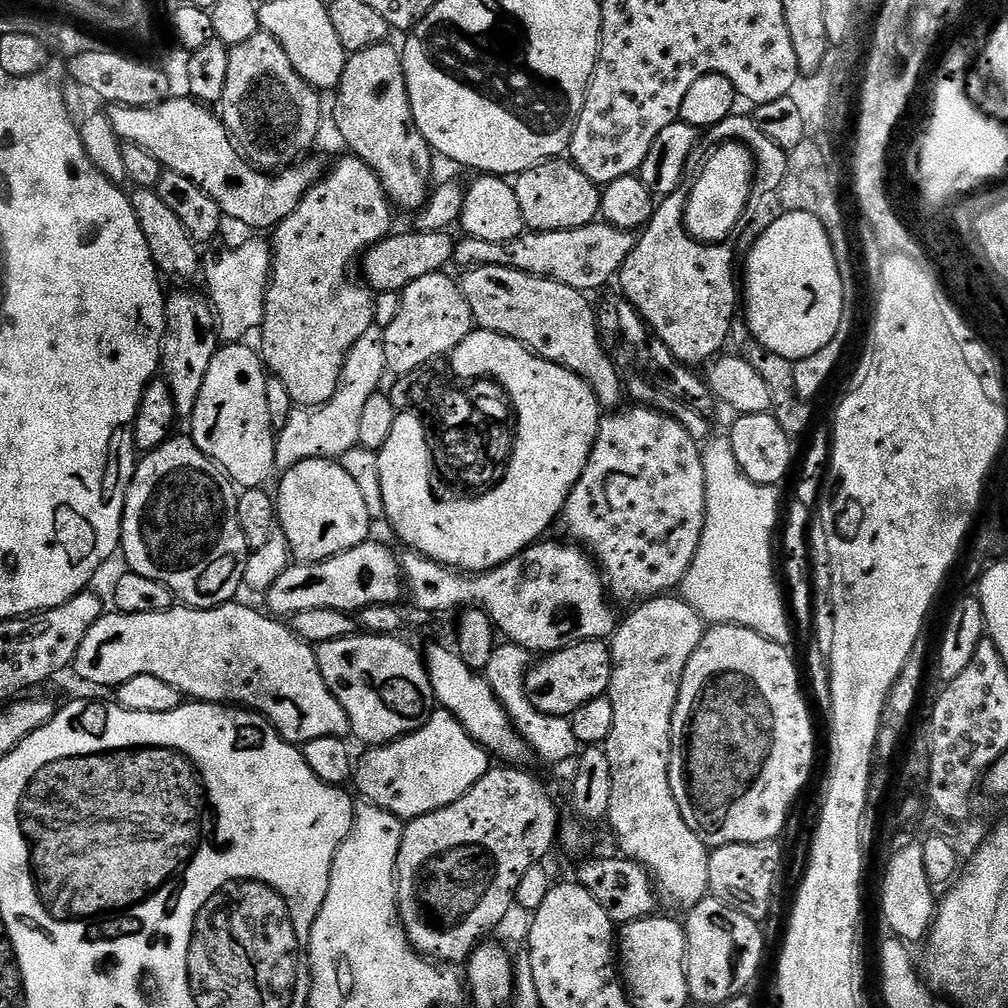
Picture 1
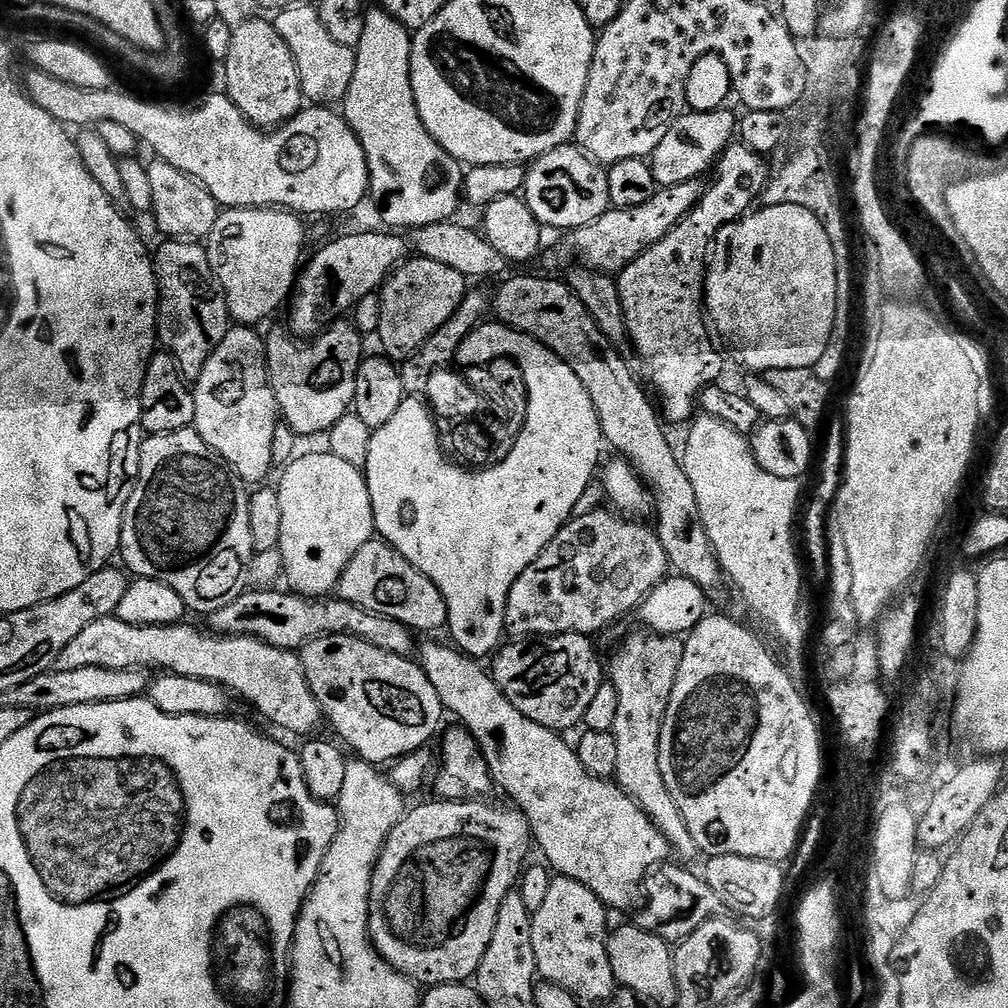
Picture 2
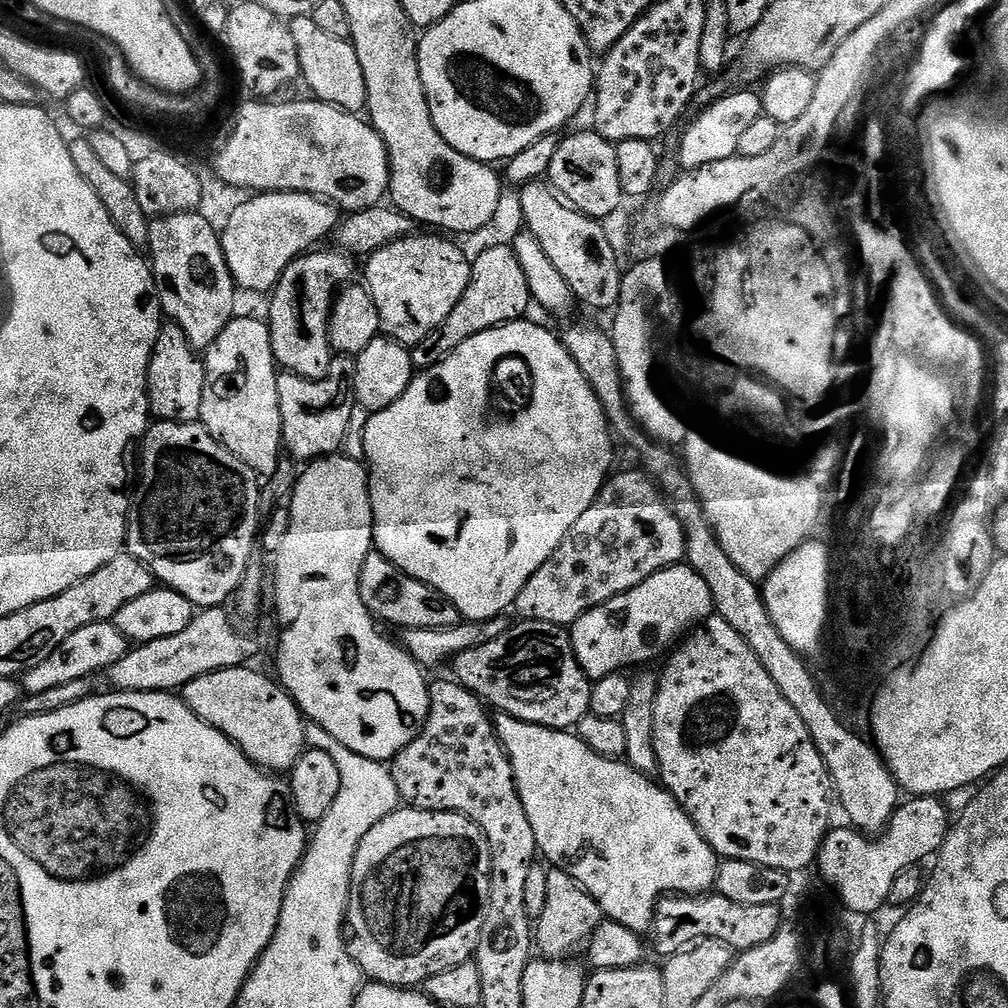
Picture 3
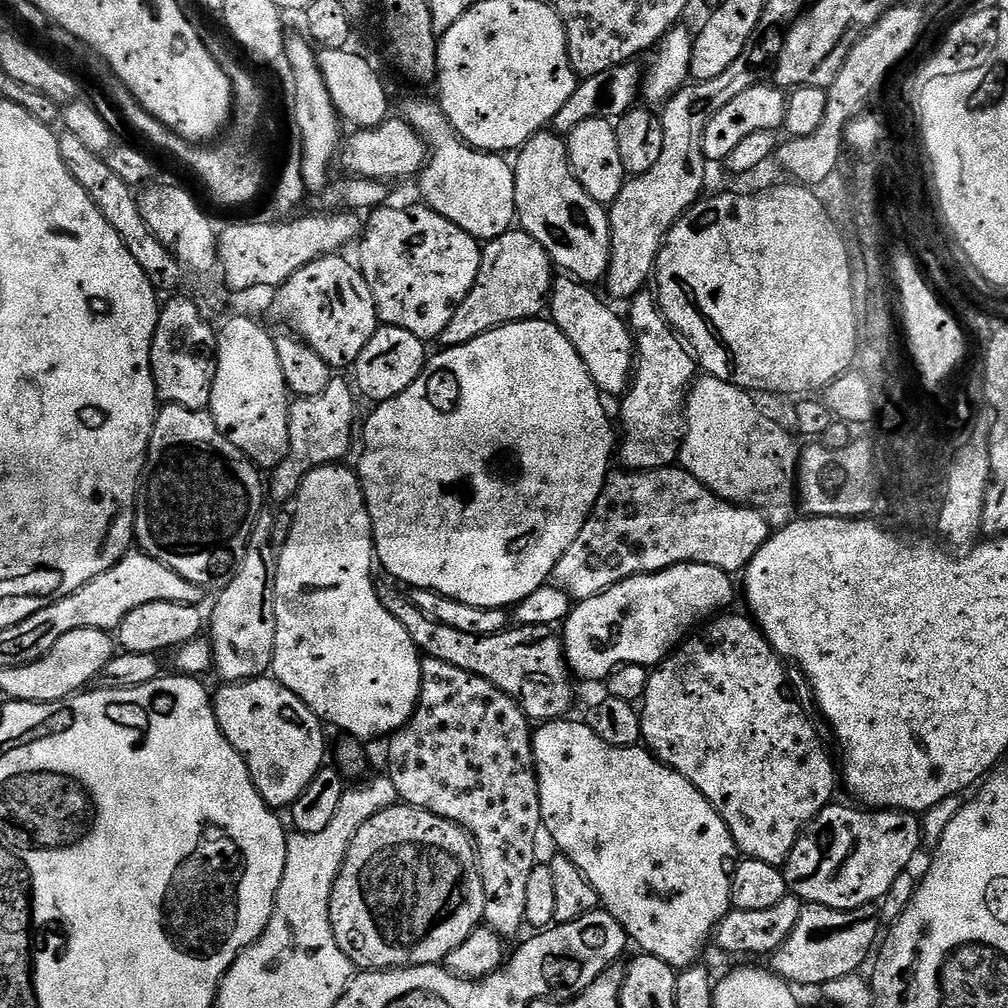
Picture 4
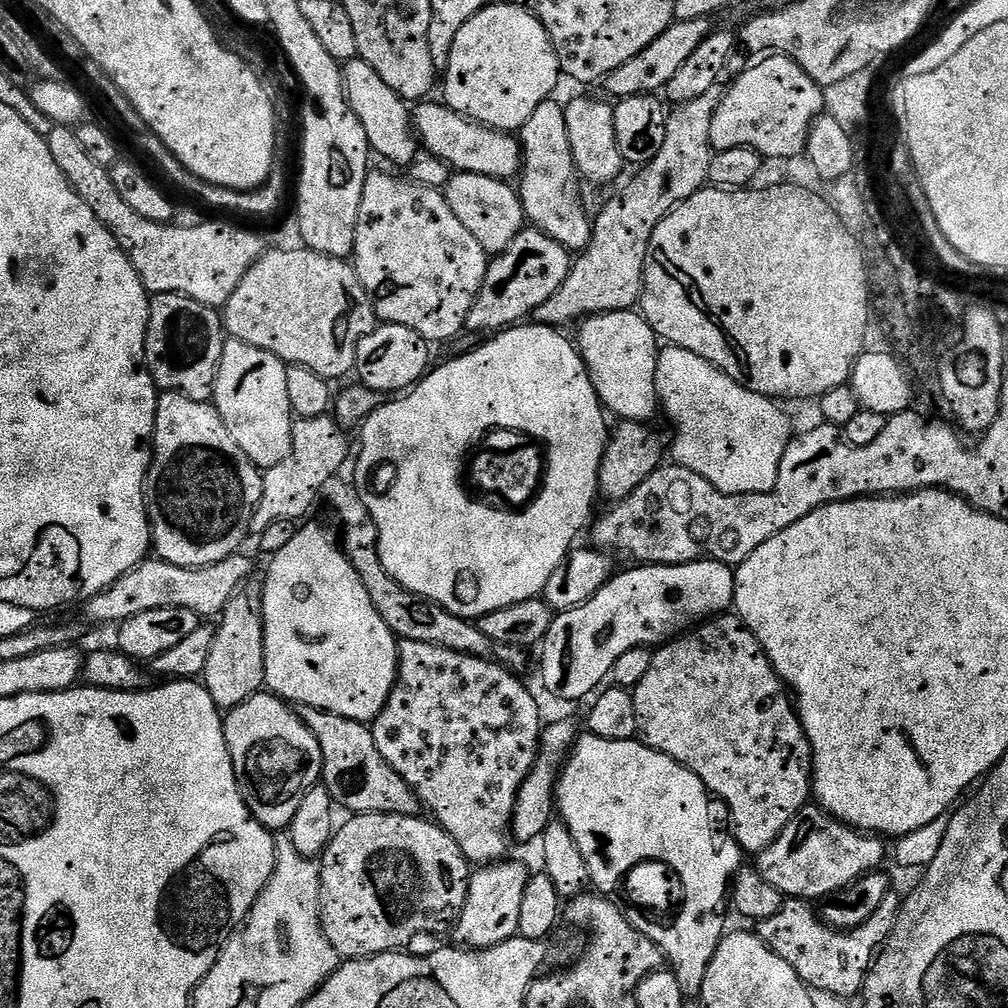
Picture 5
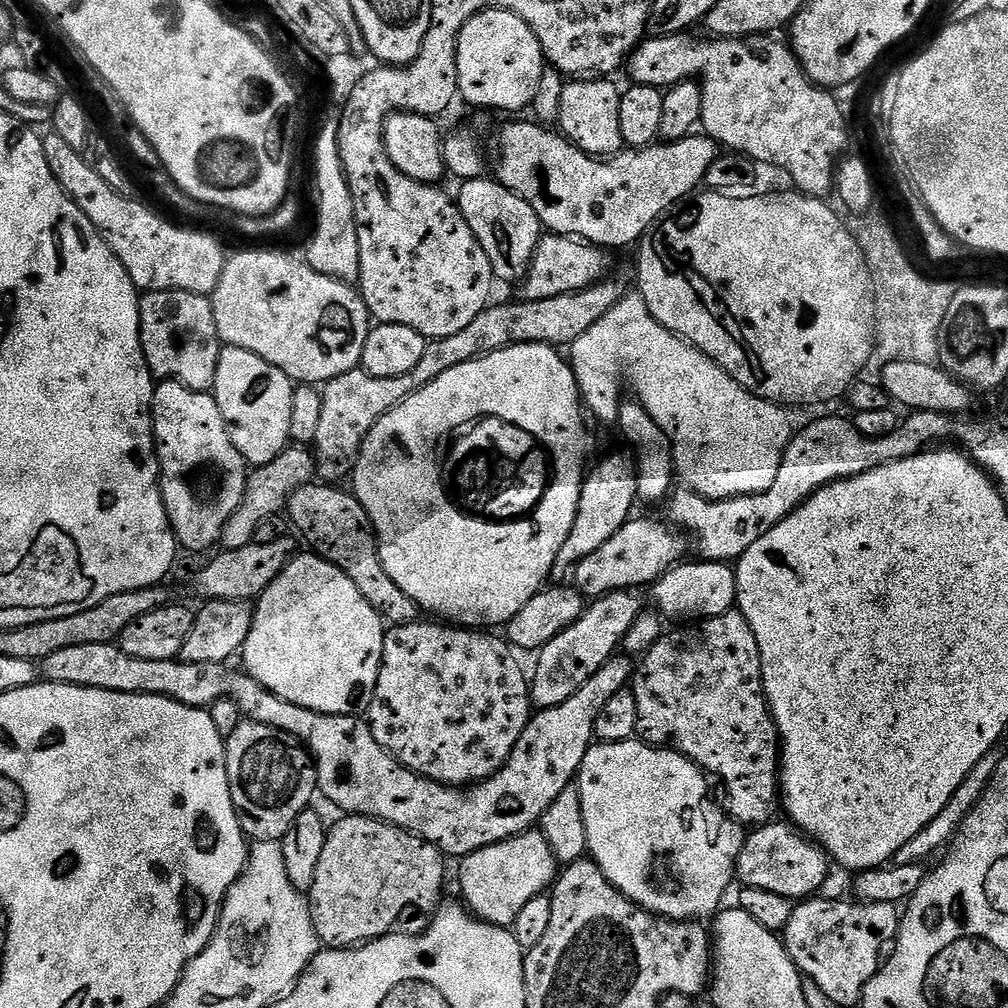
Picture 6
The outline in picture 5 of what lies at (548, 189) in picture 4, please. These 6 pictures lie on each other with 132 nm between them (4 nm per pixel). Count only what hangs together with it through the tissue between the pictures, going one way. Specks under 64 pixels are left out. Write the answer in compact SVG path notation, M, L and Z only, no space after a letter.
M553 98L542 102L530 118L520 127L518 139L522 153L522 167L518 177L518 195L527 223L539 228L554 242L567 248L569 253L579 254L592 241L593 217L584 209L580 197L582 177L576 171L574 154L570 146L570 134L566 130L564 104Z

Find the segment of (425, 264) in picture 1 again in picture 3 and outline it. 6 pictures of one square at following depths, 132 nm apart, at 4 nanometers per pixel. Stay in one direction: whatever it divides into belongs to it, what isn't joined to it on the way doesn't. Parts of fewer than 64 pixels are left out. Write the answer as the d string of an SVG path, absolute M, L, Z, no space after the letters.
M343 250L320 251L309 251L286 266L282 278L270 293L272 301L268 304L268 316L266 315L266 323L270 330L270 346L274 350L277 365L283 371L292 372L295 376L301 376L307 380L324 380L332 373L334 353L332 339L328 333L328 324L332 321L332 306L341 289L351 281L348 279L358 272L357 261L349 253Z

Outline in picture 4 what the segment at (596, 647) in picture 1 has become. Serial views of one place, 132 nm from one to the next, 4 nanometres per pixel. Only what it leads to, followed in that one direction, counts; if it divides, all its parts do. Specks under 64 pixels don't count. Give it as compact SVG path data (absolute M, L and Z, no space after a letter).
M384 592L382 596L384 608L402 622L406 634L414 642L416 649L427 659L438 662L450 662L450 666L458 666L458 670L466 670L478 678L486 678L502 694L514 698L520 709L527 714L529 721L547 722L549 720L559 720L567 717L572 708L572 684L568 665L564 658L564 645L559 635L555 636L555 631L546 626L519 626L509 627L507 630L494 634L493 636L475 636L474 634L462 634L462 630L453 630L451 626L436 624L412 604L411 599L399 596L396 592Z

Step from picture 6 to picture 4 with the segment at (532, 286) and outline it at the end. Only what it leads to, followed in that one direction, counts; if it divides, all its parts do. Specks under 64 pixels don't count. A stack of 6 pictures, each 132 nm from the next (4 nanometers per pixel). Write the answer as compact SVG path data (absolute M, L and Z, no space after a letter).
M513 230L483 245L478 278L470 294L454 310L454 318L438 338L445 348L462 346L482 334L519 320L535 320L545 311L554 283L554 265L546 250L529 232Z

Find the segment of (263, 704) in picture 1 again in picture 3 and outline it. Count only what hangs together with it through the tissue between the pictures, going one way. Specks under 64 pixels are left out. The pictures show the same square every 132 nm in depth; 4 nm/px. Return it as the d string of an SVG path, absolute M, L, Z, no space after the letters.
M101 622L82 626L82 630L74 630L46 662L38 662L30 671L23 673L22 688L27 695L42 694L43 691L50 690L54 686L63 686L66 682L74 682L74 678L95 677L96 672L103 673L114 662L118 662L127 654L130 641L116 629L115 623Z

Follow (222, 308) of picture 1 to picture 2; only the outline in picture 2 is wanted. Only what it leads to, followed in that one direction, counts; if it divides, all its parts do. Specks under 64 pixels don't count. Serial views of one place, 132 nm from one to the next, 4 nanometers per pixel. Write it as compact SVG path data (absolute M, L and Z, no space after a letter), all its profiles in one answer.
M275 206L270 208L224 208L219 213L214 228L207 236L208 261L228 299L229 317L240 326L260 326L267 316L272 316L294 291L301 267L300 255L304 252L304 224L295 212Z

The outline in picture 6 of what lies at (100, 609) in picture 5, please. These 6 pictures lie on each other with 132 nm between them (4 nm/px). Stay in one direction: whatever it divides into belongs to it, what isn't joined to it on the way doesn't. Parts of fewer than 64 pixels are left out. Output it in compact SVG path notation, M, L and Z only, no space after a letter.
M285 538L278 542L262 542L247 544L242 550L221 551L196 576L196 592L205 601L210 600L243 600L255 601L263 594L270 582L282 574L282 570L292 560L294 549L291 539Z

